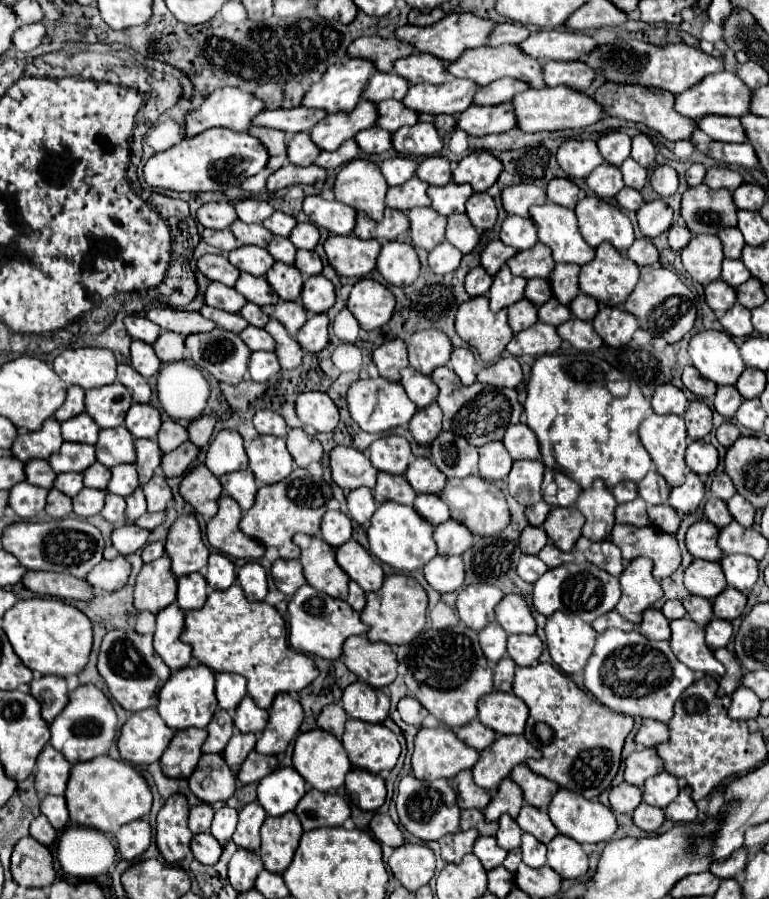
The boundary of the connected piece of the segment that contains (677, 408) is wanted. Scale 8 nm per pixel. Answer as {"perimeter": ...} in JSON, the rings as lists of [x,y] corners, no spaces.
{"perimeter":[[[666,383],[666,385],[658,385],[652,399],[652,409],[658,415],[666,415],[666,413],[674,413],[674,415],[684,415],[686,411],[686,395],[682,393],[682,389]]]}

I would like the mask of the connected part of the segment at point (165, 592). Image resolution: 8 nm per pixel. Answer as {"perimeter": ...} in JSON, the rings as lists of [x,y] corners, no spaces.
{"perimeter":[[[164,555],[142,567],[136,577],[134,607],[138,611],[160,613],[176,601],[176,577],[170,569],[170,557]]]}

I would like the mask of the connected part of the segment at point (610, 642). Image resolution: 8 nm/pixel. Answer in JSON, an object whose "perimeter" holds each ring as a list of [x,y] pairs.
{"perimeter":[[[606,629],[596,637],[596,647],[586,663],[584,669],[584,685],[586,689],[606,707],[610,707],[616,713],[626,713],[632,717],[650,717],[662,723],[668,723],[672,719],[672,707],[676,699],[682,695],[686,687],[694,683],[694,671],[690,671],[686,665],[682,665],[674,653],[670,651],[668,641],[650,641],[640,631],[620,631],[620,629]]]}

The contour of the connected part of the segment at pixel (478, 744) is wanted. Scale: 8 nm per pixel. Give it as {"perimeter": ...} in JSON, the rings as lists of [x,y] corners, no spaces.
{"perimeter":[[[480,719],[470,721],[468,725],[460,727],[456,733],[458,733],[458,739],[460,741],[464,741],[468,747],[474,747],[476,751],[486,749],[496,739],[496,733],[490,727],[484,727],[480,723]]]}

